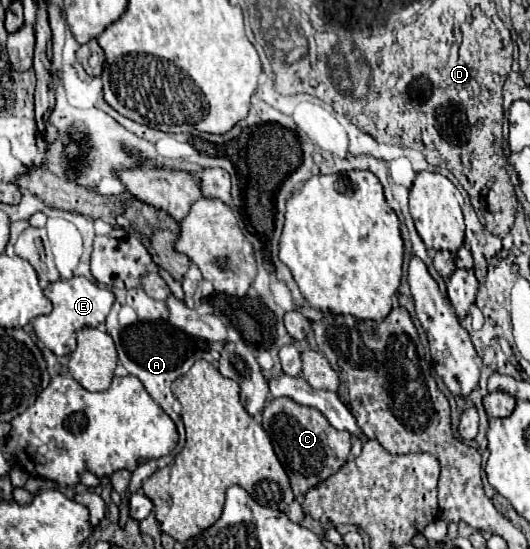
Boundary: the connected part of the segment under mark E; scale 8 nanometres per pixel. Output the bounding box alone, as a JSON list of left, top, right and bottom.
[32,275,114,355]

